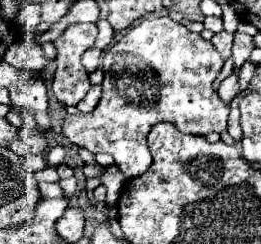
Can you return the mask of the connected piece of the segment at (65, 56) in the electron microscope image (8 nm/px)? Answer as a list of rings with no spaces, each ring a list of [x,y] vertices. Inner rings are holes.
[[[71,24],[61,34],[61,40],[55,40],[57,58],[55,58],[55,76],[53,76],[53,94],[63,104],[77,104],[89,90],[89,74],[81,64],[83,52],[95,44],[97,26],[95,24]]]

